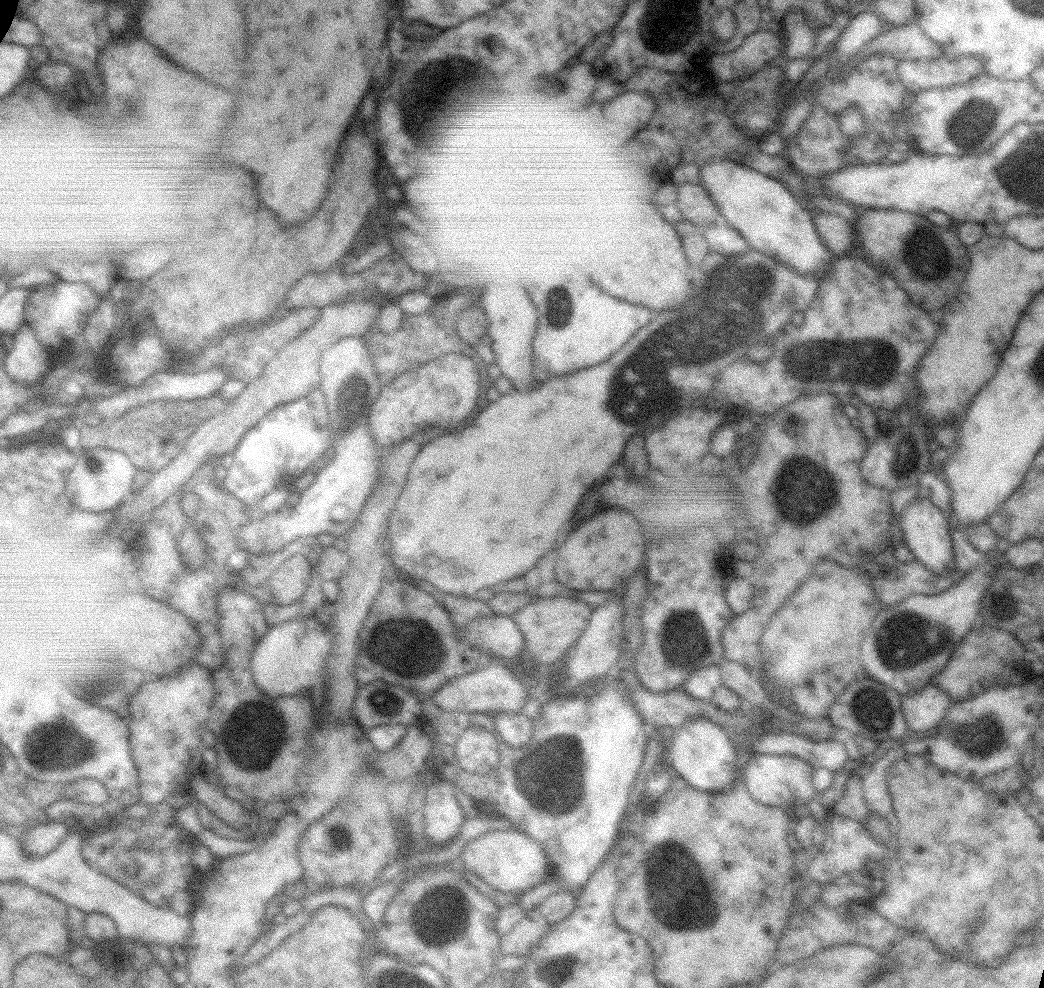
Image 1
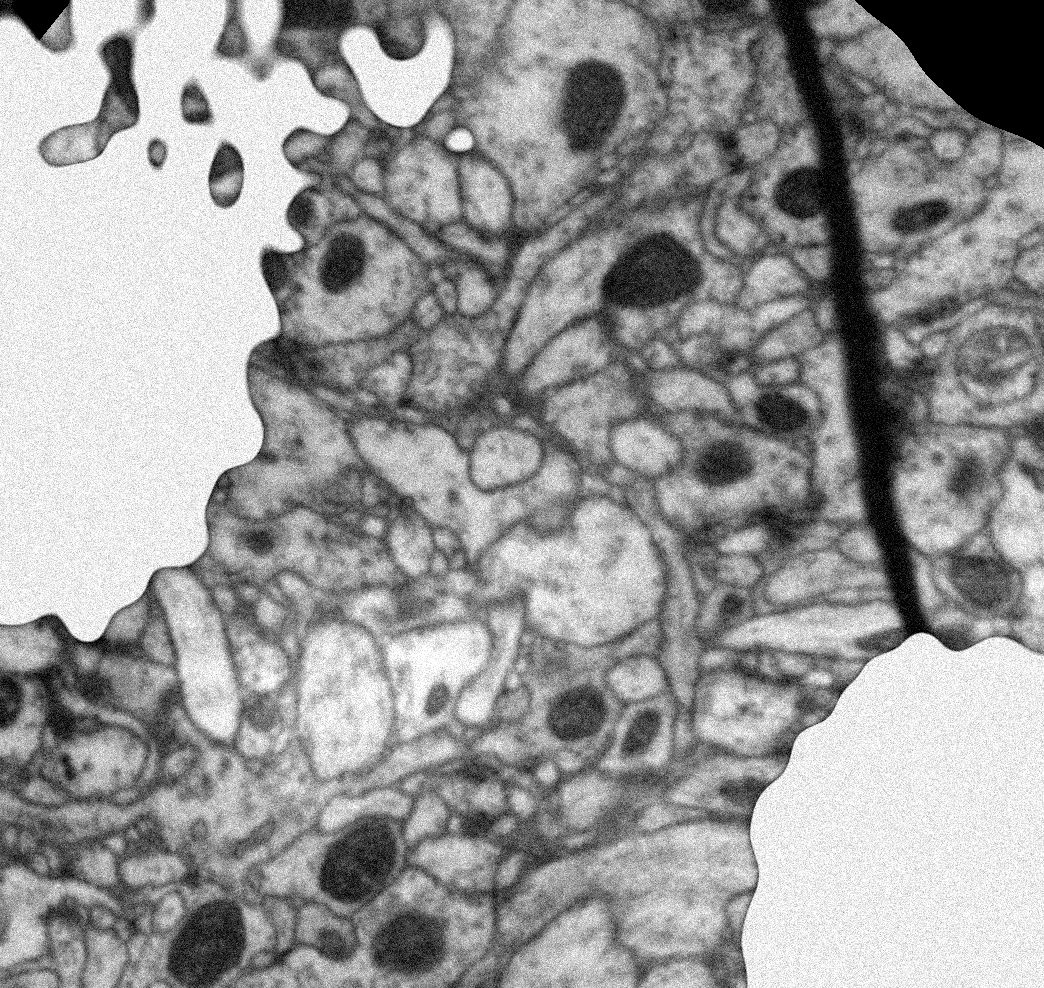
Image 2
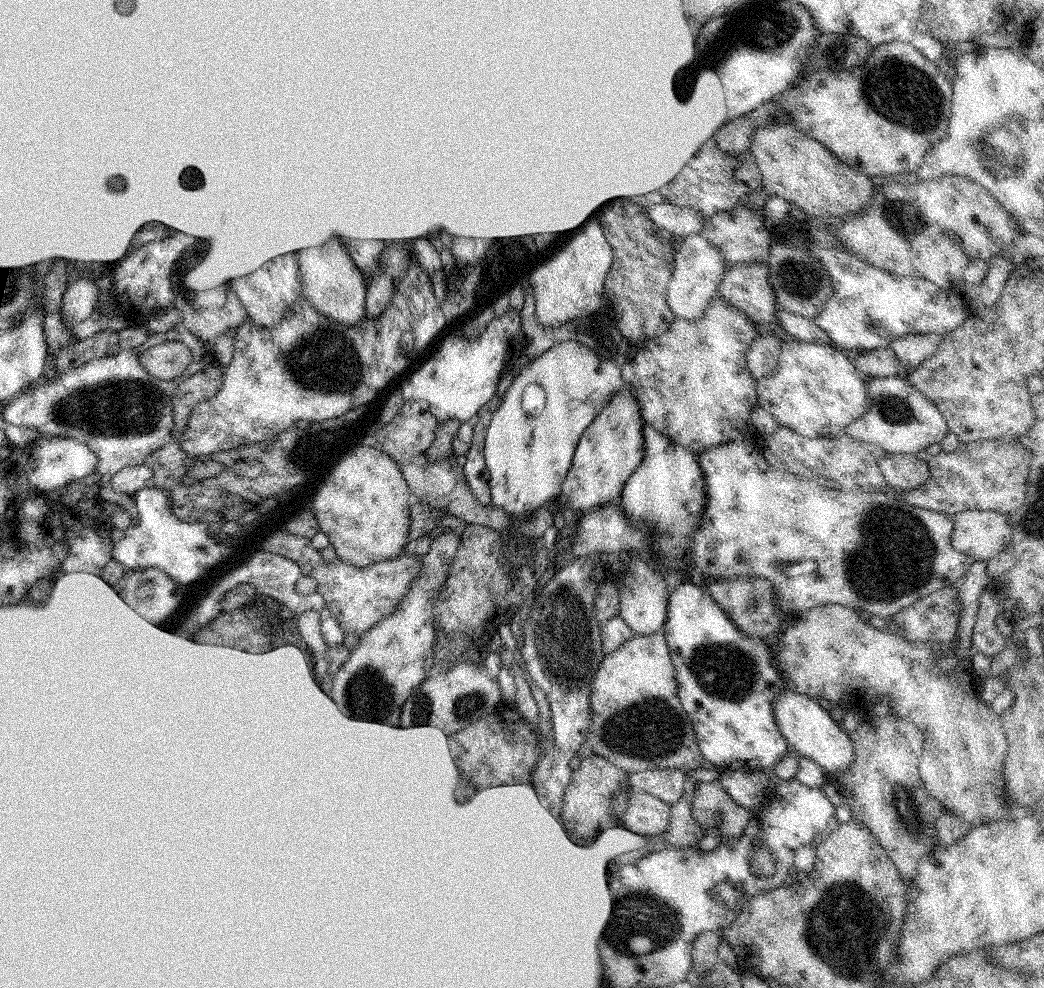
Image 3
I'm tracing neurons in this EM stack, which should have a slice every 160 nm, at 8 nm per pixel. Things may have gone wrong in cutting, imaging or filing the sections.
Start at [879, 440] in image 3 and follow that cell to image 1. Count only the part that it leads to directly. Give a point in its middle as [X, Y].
[443, 816]

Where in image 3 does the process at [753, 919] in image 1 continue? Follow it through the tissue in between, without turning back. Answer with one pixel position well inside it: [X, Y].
[827, 652]

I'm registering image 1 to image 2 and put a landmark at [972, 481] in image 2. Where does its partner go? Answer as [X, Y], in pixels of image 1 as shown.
[132, 759]

